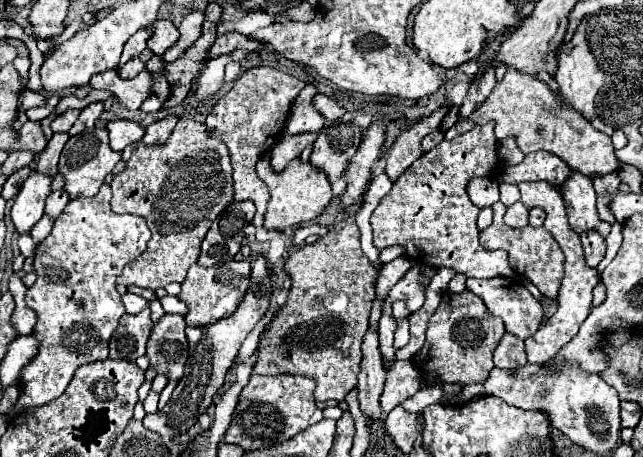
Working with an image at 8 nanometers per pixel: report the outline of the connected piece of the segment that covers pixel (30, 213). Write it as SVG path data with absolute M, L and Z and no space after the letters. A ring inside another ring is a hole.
M32 171L22 183L20 193L12 205L12 221L18 233L28 233L44 215L44 201L52 193L52 177Z

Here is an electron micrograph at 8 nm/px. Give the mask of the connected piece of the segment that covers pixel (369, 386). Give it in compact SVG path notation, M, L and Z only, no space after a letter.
M368 329L366 337L362 341L362 369L358 375L358 399L360 399L360 407L362 411L366 411L366 415L370 415L372 419L382 417L382 409L380 409L380 395L384 389L384 381L386 381L386 369L382 365L382 355L378 351L378 331Z

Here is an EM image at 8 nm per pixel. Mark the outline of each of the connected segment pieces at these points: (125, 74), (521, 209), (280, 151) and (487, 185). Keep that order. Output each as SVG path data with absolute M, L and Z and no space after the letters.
M134 57L134 59L130 59L130 63L122 65L122 67L116 69L116 71L118 71L118 75L120 75L122 79L134 79L144 67L146 67L146 65L144 65L138 57Z
M518 201L518 203L514 203L514 205L508 207L508 211L506 211L506 215L504 215L504 221L506 221L506 225L510 225L510 227L522 229L522 227L528 225L528 209Z
M300 133L300 135L284 135L270 151L270 163L274 169L284 169L286 163L300 157L306 145L312 145L316 139L314 133Z
M476 177L468 183L468 197L480 209L492 207L498 201L498 181L496 177Z

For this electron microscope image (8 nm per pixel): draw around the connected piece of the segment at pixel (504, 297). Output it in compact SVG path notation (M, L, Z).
M494 277L494 279L468 279L466 281L466 289L470 289L472 293L476 293L478 297L482 297L482 301L486 303L488 311L496 317L502 317L506 331L514 333L520 339L528 339L532 337L542 321L544 321L544 309L542 305L530 295L530 291L516 279L506 279L506 277Z

